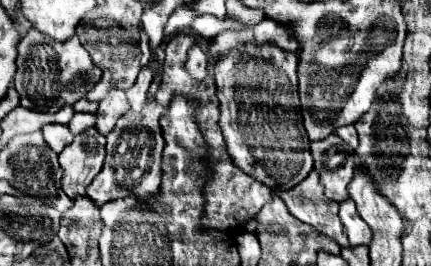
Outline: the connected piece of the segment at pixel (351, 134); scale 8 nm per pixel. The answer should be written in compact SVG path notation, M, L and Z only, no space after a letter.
M342 126L342 128L338 128L338 136L344 140L344 142L348 142L350 146L358 146L358 136L356 136L356 128L354 126Z

